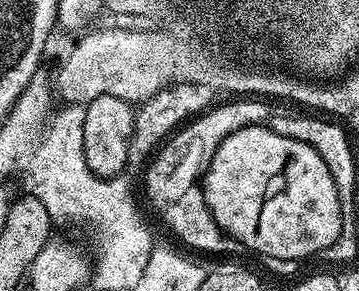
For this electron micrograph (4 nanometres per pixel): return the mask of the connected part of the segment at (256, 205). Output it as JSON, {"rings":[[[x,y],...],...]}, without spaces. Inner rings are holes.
{"rings":[[[253,124],[249,128],[235,130],[235,134],[223,138],[219,150],[215,150],[215,154],[211,158],[211,166],[205,171],[203,187],[207,206],[222,232],[226,236],[233,237],[242,249],[250,248],[251,251],[258,252],[261,256],[270,256],[273,260],[305,260],[308,256],[315,255],[316,252],[317,255],[324,253],[325,249],[332,246],[341,236],[341,207],[339,206],[339,194],[335,190],[335,182],[331,178],[331,170],[327,170],[323,158],[319,158],[319,154],[315,154],[315,150],[311,150],[311,146],[307,146],[295,138],[283,138],[283,134],[275,134],[268,126]]]}

